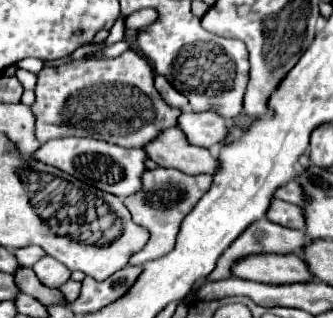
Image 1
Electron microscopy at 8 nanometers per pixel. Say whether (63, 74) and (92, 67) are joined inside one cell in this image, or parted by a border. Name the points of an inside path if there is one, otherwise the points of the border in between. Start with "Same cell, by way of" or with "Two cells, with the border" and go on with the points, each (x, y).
Same cell, by way of (77, 73)

